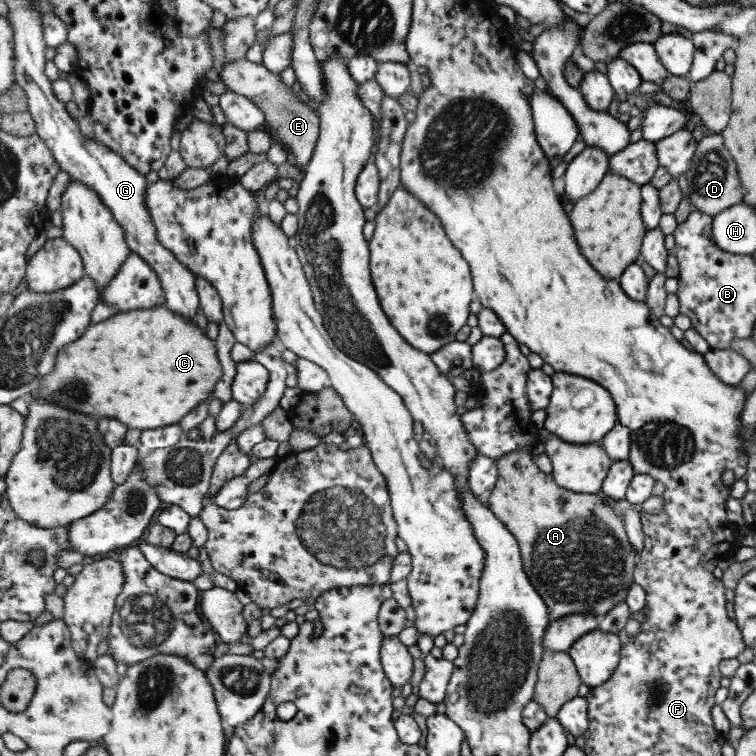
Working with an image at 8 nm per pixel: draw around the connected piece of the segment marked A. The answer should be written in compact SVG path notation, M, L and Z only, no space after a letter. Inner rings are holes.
M525 448L495 459L499 480L489 499L491 510L518 537L527 575L542 593L553 618L574 614L595 614L602 618L616 604L626 602L631 586L636 583L634 574L640 554L631 543L626 521L603 496L563 488L552 473L545 474L533 460L531 450Z

